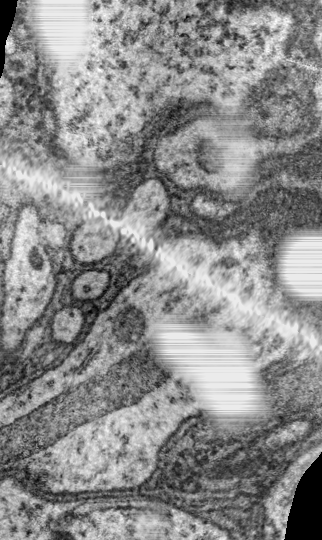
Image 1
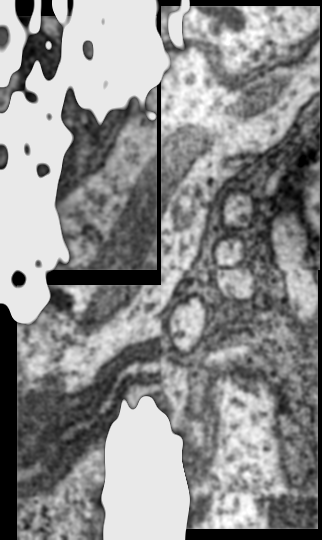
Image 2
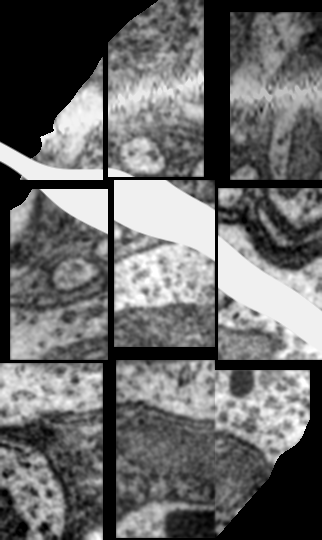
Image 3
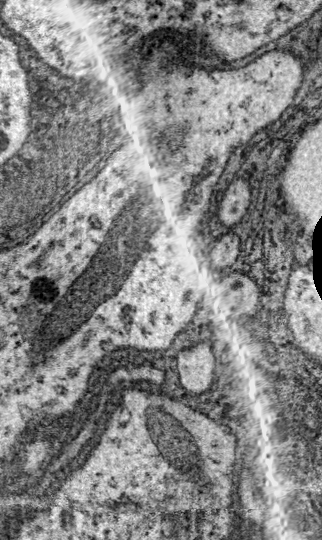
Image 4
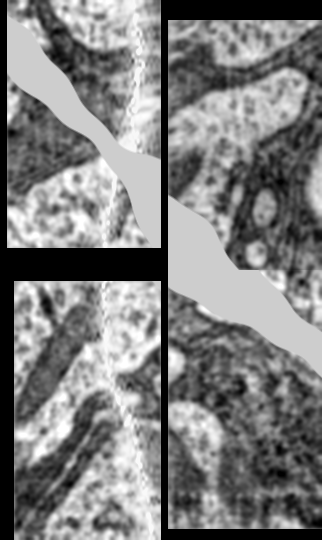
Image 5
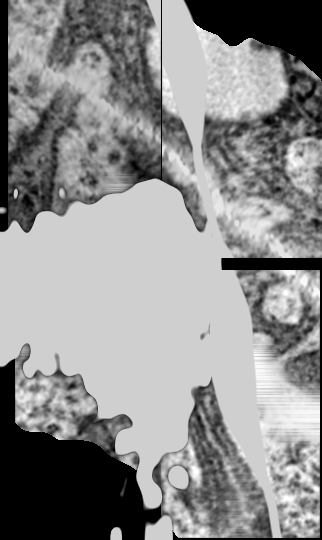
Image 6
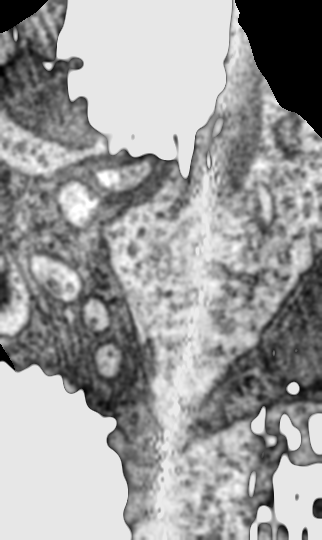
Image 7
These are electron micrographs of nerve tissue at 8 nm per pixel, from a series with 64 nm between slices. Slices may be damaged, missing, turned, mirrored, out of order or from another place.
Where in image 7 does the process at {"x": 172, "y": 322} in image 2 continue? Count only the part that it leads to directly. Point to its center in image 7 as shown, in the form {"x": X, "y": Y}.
{"x": 76, "y": 204}

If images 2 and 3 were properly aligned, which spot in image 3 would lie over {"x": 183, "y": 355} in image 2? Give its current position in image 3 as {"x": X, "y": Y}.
{"x": 256, "y": 173}

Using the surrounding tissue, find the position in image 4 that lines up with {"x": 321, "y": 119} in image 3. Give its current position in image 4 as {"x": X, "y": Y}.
{"x": 177, "y": 463}

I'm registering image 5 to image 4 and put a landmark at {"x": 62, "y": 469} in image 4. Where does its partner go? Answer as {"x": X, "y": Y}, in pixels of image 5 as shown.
{"x": 41, "y": 498}

